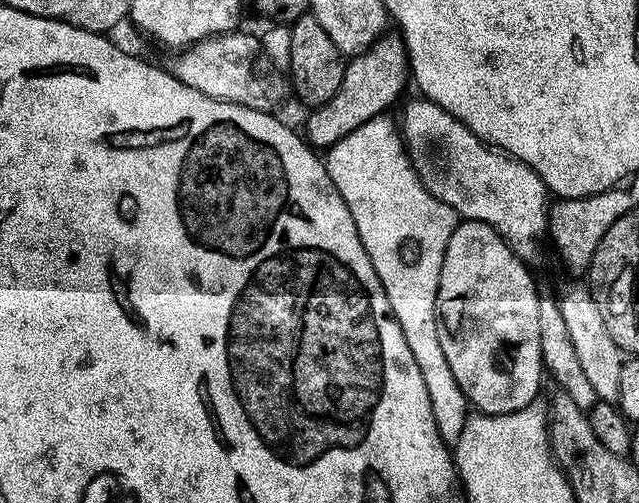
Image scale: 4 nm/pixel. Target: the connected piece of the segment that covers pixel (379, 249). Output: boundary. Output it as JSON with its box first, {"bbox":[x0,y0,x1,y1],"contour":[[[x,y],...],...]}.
{"bbox":[325,115,467,442],"contour":[[[380,115],[363,122],[363,126],[351,130],[328,149],[325,169],[343,202],[347,202],[351,218],[355,218],[361,241],[391,302],[391,310],[415,354],[415,362],[419,362],[423,382],[427,382],[431,394],[437,428],[447,442],[456,442],[465,425],[467,401],[445,353],[447,344],[439,327],[437,291],[443,254],[459,217],[450,204],[433,195],[423,176],[409,165],[405,144],[396,126],[385,119],[389,118]]]}

